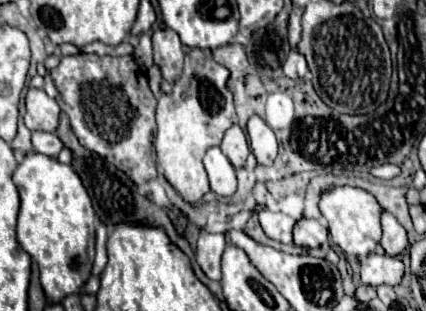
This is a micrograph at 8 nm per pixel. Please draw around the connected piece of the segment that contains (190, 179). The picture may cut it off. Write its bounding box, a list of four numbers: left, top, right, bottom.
[154,49,238,205]

